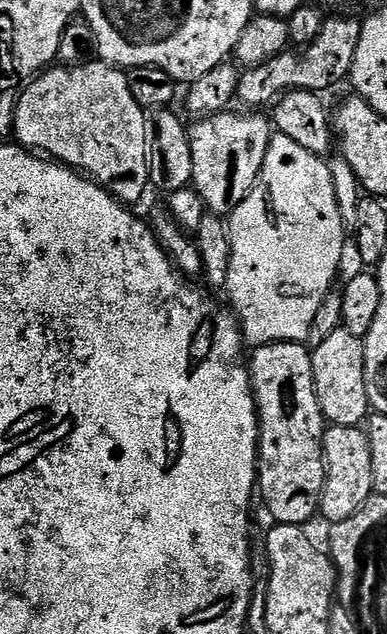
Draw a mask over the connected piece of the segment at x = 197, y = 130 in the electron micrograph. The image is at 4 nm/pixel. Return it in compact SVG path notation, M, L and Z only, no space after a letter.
M222 112L220 114L211 114L208 118L199 118L194 121L192 125L188 127L189 131L189 143L191 144L191 160L193 161L193 181L191 183L194 190L199 192L199 196L205 201L205 209L208 213L219 214L222 216L228 216L232 214L233 209L237 207L240 202L248 196L251 192L251 188L257 182L259 172L263 168L263 160L267 156L267 148L271 144L275 130L271 125L270 119L261 112L241 112L243 114L233 114L234 112Z

